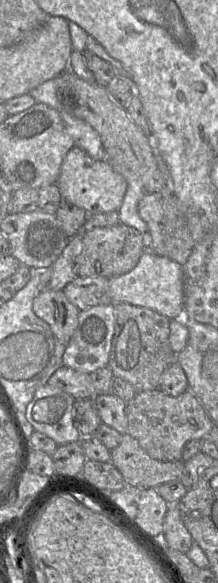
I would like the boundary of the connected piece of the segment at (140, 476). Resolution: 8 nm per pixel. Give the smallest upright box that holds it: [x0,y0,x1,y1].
[110,434,185,488]

